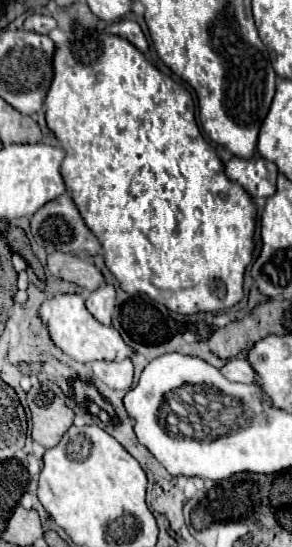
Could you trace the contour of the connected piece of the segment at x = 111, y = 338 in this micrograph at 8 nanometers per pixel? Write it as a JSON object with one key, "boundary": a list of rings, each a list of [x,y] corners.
{"boundary":[[[57,293],[55,297],[47,299],[41,309],[39,315],[43,319],[43,323],[49,329],[49,335],[53,339],[53,343],[63,349],[67,355],[71,355],[75,361],[81,363],[89,363],[89,361],[123,361],[127,357],[131,357],[135,353],[135,349],[125,343],[125,339],[121,337],[121,333],[113,327],[113,325],[103,325],[99,323],[89,311],[87,307],[83,307],[83,297],[73,293],[73,295],[63,295]]]}

